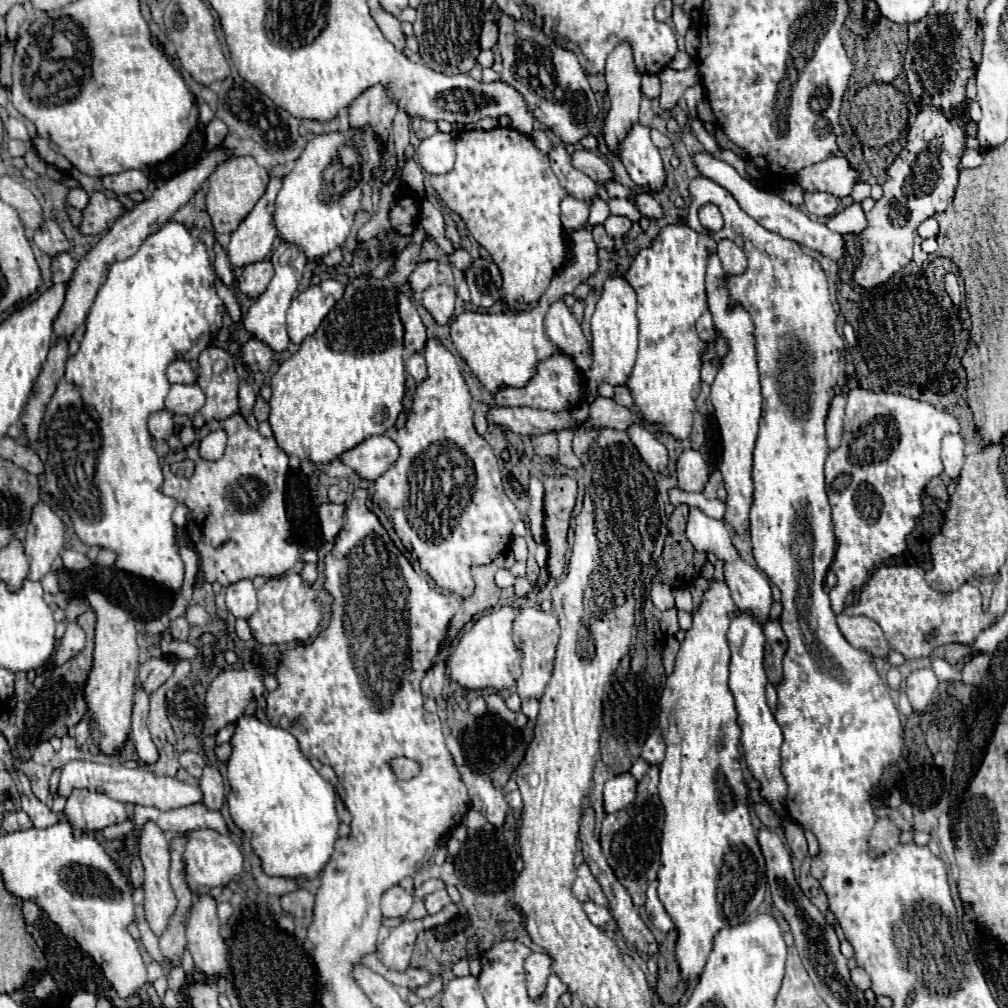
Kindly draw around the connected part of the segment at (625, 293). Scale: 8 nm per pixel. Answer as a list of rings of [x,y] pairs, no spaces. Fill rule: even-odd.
[[[618,276],[610,278],[604,284],[604,292],[596,304],[596,312],[592,316],[592,356],[594,364],[584,373],[586,396],[585,401],[591,404],[598,396],[600,382],[608,382],[612,386],[626,386],[634,362],[636,362],[636,336],[638,336],[638,320],[636,320],[636,294],[630,284]]]

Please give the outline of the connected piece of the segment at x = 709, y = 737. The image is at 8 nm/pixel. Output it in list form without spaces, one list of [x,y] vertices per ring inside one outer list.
[[[714,580],[694,612],[694,624],[680,644],[674,672],[668,676],[660,700],[660,728],[666,740],[666,758],[660,764],[658,792],[666,816],[660,841],[662,868],[658,870],[658,898],[676,924],[676,960],[686,982],[700,978],[708,952],[712,950],[712,936],[724,926],[736,926],[748,920],[762,904],[766,892],[766,866],[750,820],[748,788],[742,780],[738,752],[740,728],[728,690],[730,644],[726,634],[732,612],[736,612],[736,604],[726,580]]]

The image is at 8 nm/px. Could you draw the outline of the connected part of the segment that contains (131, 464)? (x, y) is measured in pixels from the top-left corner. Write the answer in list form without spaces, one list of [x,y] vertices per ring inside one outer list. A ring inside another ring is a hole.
[[[166,222],[158,232],[154,232],[152,236],[148,236],[142,246],[138,248],[138,252],[134,256],[130,256],[128,260],[120,260],[120,262],[114,262],[108,270],[108,278],[106,282],[100,286],[98,294],[96,294],[96,300],[90,308],[90,314],[86,318],[86,334],[84,334],[84,340],[80,342],[80,350],[76,356],[68,358],[66,360],[66,374],[64,374],[64,380],[58,382],[56,386],[56,392],[44,412],[44,420],[42,420],[42,426],[40,426],[40,438],[38,438],[38,456],[40,460],[44,462],[46,466],[46,472],[44,472],[44,478],[46,478],[46,490],[58,500],[58,504],[62,506],[62,510],[66,510],[72,518],[72,524],[74,524],[74,530],[78,534],[78,538],[88,544],[88,546],[102,546],[106,550],[114,550],[118,552],[118,560],[116,560],[116,566],[120,570],[126,570],[126,572],[132,572],[132,574],[138,574],[138,576],[144,576],[148,580],[154,580],[154,582],[160,582],[162,586],[178,592],[182,588],[182,580],[184,580],[184,564],[180,560],[180,554],[178,554],[178,546],[174,542],[174,524],[170,520],[174,508],[176,508],[176,500],[172,500],[170,496],[164,496],[158,488],[162,484],[162,468],[160,468],[160,460],[152,448],[152,436],[148,432],[148,416],[152,412],[158,412],[158,410],[164,410],[164,400],[168,396],[168,378],[166,378],[166,368],[168,368],[168,352],[170,350],[176,350],[178,358],[176,360],[198,360],[200,352],[204,348],[208,348],[212,342],[212,338],[216,338],[216,334],[220,332],[222,328],[222,316],[224,316],[224,304],[222,300],[218,298],[216,294],[216,272],[214,272],[214,266],[212,266],[212,260],[208,258],[208,250],[206,250],[206,244],[192,236],[188,232],[188,228],[180,222]],[[168,298],[170,298],[170,306],[174,306],[172,302],[178,302],[182,300],[184,302],[184,308],[186,310],[174,310],[174,348],[168,348]]]

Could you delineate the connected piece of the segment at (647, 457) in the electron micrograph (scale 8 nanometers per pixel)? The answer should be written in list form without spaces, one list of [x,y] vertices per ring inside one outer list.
[[[632,426],[628,428],[628,436],[634,442],[634,446],[638,448],[642,460],[654,470],[654,472],[666,472],[666,464],[668,464],[668,454],[664,444],[652,436],[648,430],[640,428],[640,426]]]

